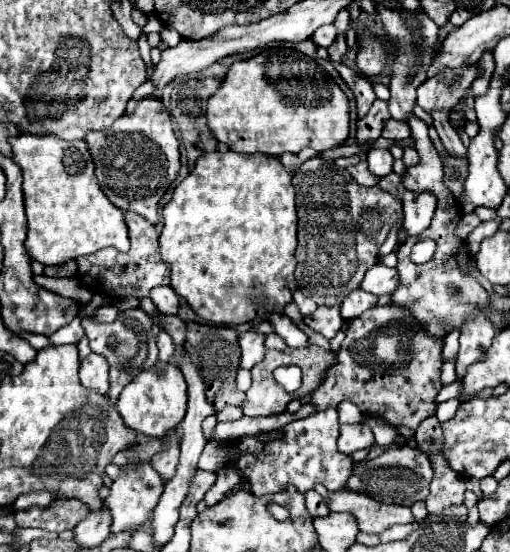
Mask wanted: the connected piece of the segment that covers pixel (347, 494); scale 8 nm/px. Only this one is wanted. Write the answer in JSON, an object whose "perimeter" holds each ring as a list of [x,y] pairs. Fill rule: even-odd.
{"perimeter":[[[345,488],[337,492],[329,492],[327,506],[331,512],[353,514],[359,522],[359,530],[367,534],[381,534],[385,528],[393,524],[413,522],[413,514],[407,506],[383,504],[365,494],[357,494]]]}

